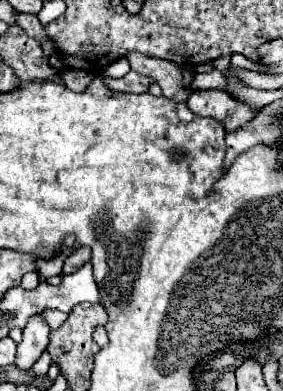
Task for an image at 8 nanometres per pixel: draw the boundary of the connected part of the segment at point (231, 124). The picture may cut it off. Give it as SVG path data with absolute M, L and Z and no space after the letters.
M194 89L188 97L188 109L200 117L214 117L218 119L227 132L240 129L244 123L258 115L256 109L234 101L228 93L218 89L200 91Z

